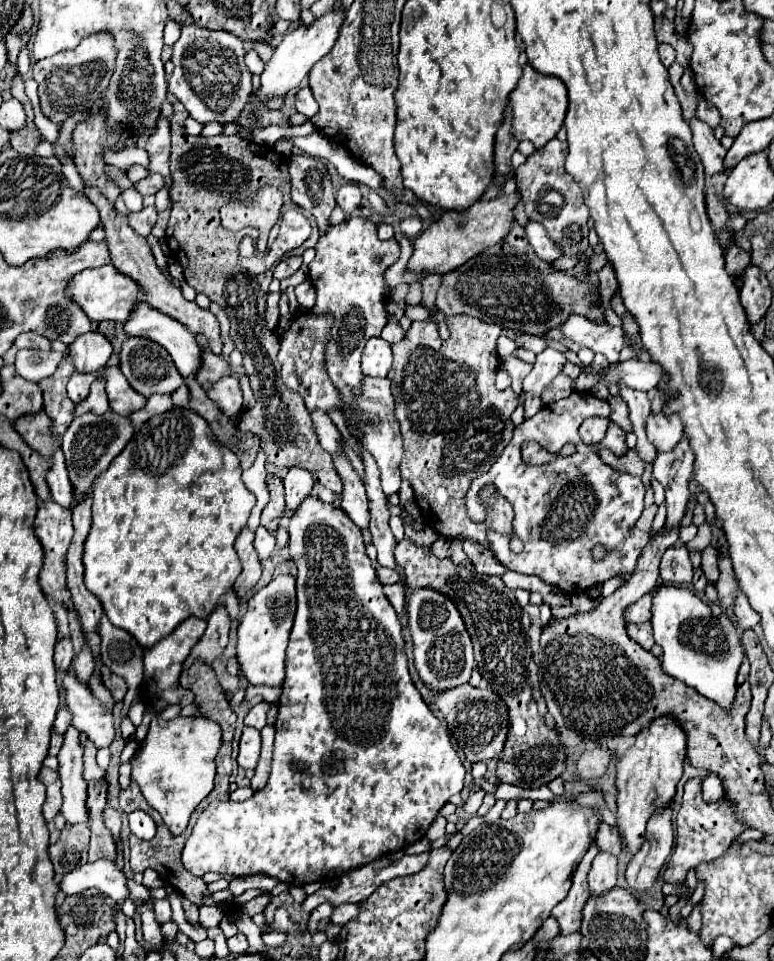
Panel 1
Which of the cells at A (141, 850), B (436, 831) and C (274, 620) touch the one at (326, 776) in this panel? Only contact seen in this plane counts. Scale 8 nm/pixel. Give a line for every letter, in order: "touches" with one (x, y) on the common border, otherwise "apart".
A: touches (183, 866)
B: touches (430, 825)
C: touches (291, 630)

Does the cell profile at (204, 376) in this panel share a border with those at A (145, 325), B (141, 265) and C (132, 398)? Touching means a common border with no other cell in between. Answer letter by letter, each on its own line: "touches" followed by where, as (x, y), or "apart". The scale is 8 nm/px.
A: touches (201, 361)
B: touches (213, 352)
C: apart

